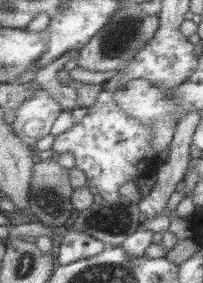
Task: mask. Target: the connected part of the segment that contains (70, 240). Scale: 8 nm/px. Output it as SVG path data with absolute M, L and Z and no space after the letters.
M69 228L61 240L58 256L60 265L72 264L80 258L92 257L99 254L107 245L101 240L85 232Z

